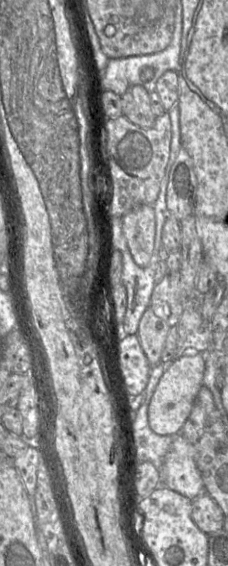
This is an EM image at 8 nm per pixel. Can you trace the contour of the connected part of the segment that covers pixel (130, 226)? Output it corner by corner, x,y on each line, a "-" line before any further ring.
141,205
126,213
120,219
121,231
134,262
140,267
150,264
155,248
155,213
152,205

